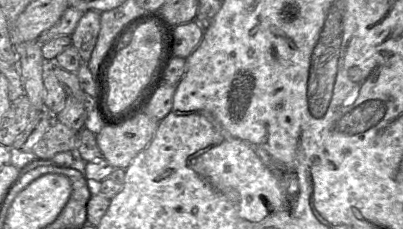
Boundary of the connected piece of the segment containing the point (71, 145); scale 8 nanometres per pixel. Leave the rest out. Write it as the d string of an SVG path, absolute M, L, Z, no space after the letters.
M54 119L32 152L37 157L44 159L51 159L60 152L75 152L78 146L78 136L78 131L74 131Z

